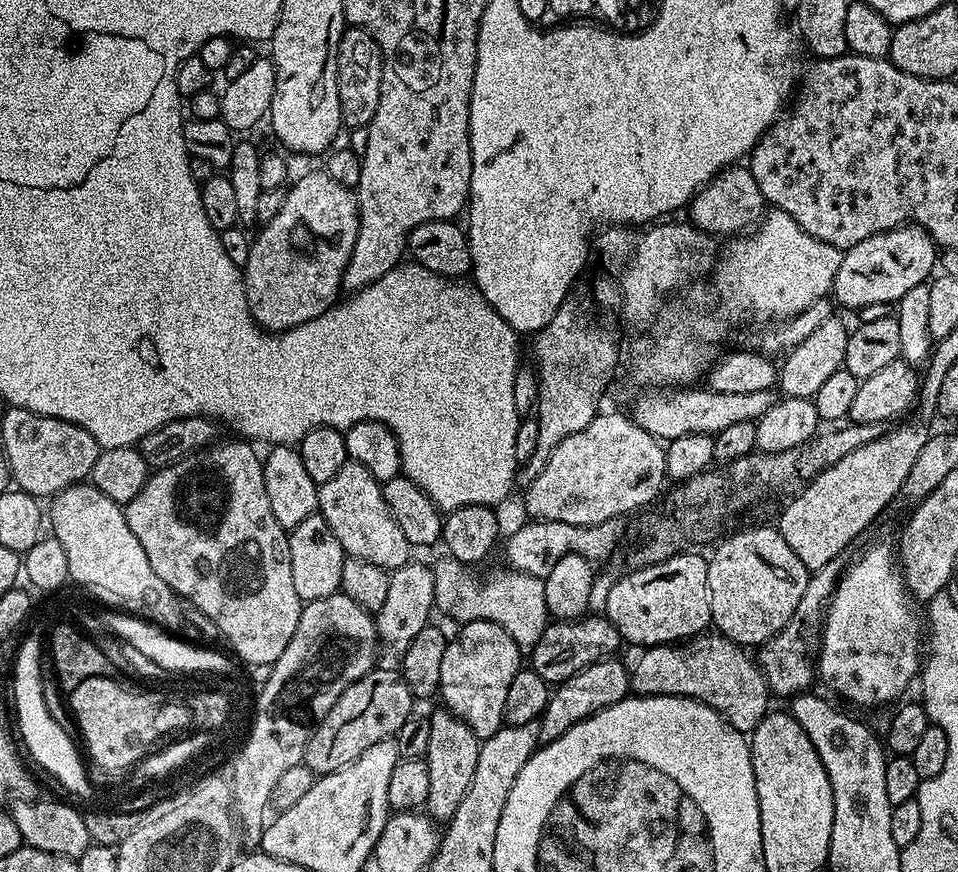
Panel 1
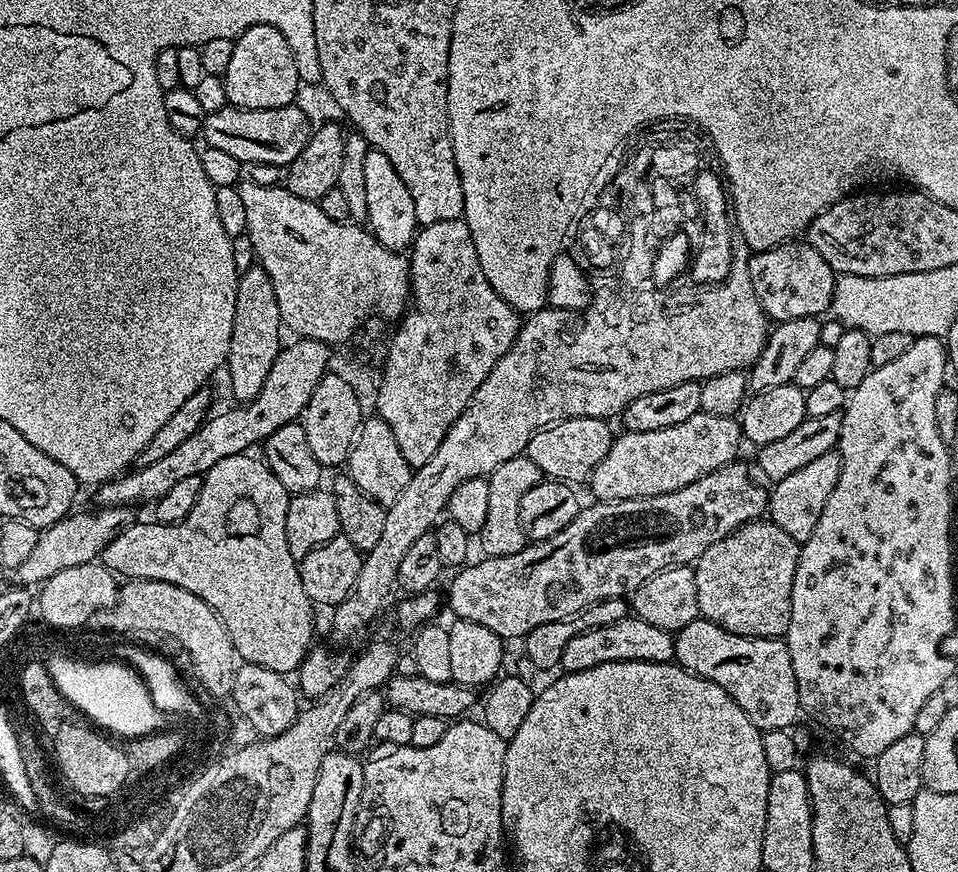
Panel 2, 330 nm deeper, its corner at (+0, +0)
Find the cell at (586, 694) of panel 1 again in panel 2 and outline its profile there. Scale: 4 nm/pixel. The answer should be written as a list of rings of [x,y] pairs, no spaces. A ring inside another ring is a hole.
[[[634,614],[622,618],[622,622],[613,622],[610,626],[598,626],[594,630],[586,630],[577,634],[562,649],[562,658],[558,665],[561,673],[594,670],[594,666],[602,666],[606,662],[654,662],[655,664],[673,663],[676,655],[675,635],[666,630],[658,630],[658,626],[650,626],[650,622],[642,622]]]

